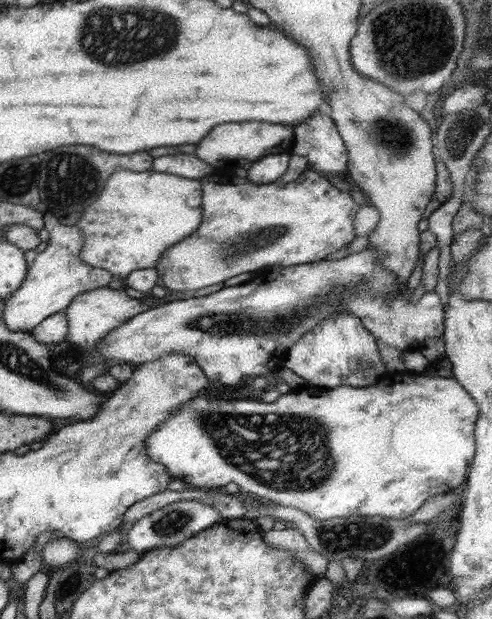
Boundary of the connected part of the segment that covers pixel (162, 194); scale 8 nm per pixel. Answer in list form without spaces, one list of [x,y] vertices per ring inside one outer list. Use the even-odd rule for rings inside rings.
[[[153,169],[144,172],[130,172],[130,170],[120,170],[120,172],[114,172],[114,174],[112,174],[112,178],[108,178],[108,184],[106,184],[106,188],[104,188],[102,196],[100,196],[96,202],[92,203],[88,210],[83,210],[86,216],[84,216],[84,214],[81,215],[80,221],[75,224],[76,228],[80,228],[80,231],[82,232],[82,240],[84,240],[84,243],[82,243],[82,251],[80,251],[80,260],[84,260],[86,264],[90,264],[91,266],[94,266],[94,268],[104,268],[104,270],[111,272],[114,278],[122,279],[125,279],[133,270],[155,268],[156,263],[158,263],[158,259],[162,257],[164,251],[167,251],[168,248],[172,247],[173,244],[180,242],[180,240],[184,240],[186,236],[190,236],[190,234],[192,234],[192,232],[194,232],[194,230],[196,230],[202,222],[203,189],[201,182],[198,182],[198,180],[200,179],[187,179],[173,174],[156,172]]]

